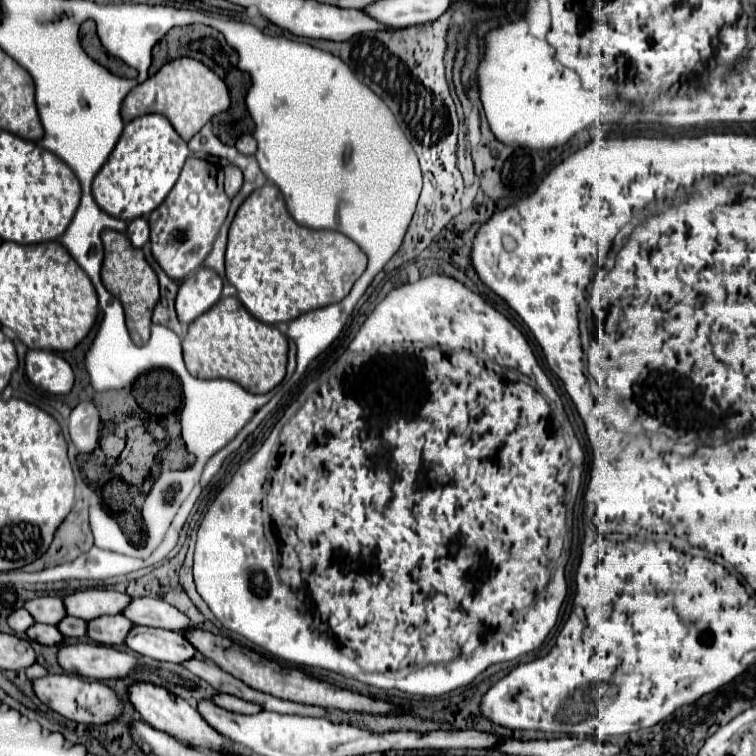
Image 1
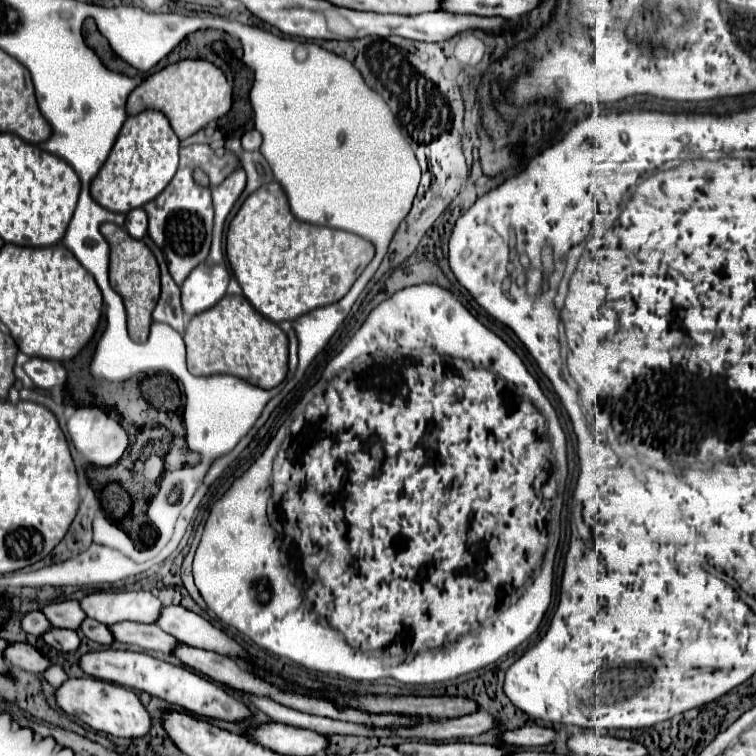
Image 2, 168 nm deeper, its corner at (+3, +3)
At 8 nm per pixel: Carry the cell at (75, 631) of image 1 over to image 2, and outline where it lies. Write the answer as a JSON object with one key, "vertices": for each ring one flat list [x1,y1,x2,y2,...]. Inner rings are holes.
{"vertices":[[85,618,83,624,79,626,79,630,93,642,99,642,99,644,105,644,105,646,109,646,113,642,113,636,111,636,109,628,105,624,99,624,97,620]]}

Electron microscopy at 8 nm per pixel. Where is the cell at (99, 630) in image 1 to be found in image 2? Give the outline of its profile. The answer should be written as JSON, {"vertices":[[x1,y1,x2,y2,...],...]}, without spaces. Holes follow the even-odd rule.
{"vertices":[[119,622,109,626,109,630,113,630,113,638,117,642,125,642,125,644,135,644,143,650,155,650,155,652,163,652,163,654,171,654,177,640,169,634,165,634,161,628,157,628,155,624,139,624,139,622]]}

